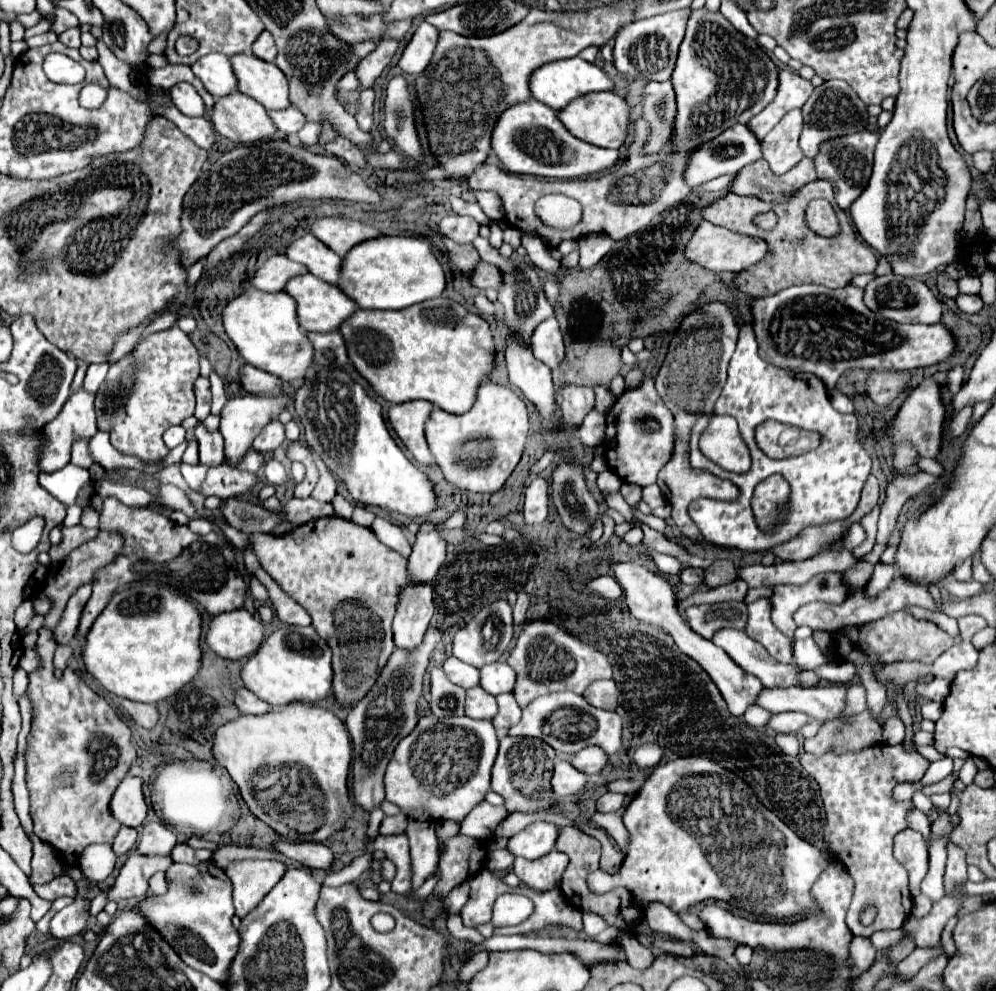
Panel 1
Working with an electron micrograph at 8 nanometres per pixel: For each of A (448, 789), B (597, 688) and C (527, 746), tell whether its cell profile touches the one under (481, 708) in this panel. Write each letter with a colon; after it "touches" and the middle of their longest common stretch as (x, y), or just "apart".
A: touches (477, 718)
B: apart
C: apart

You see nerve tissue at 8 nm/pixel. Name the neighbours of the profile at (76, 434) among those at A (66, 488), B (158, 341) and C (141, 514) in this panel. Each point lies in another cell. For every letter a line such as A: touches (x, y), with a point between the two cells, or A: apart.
A: touches (55, 469)
B: touches (94, 412)
C: apart

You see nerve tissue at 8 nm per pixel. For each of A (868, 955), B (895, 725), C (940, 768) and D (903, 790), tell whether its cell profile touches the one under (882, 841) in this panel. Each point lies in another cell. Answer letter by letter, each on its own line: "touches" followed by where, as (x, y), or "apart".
A: touches (861, 936)
B: touches (890, 744)
C: touches (925, 772)
D: touches (898, 784)

